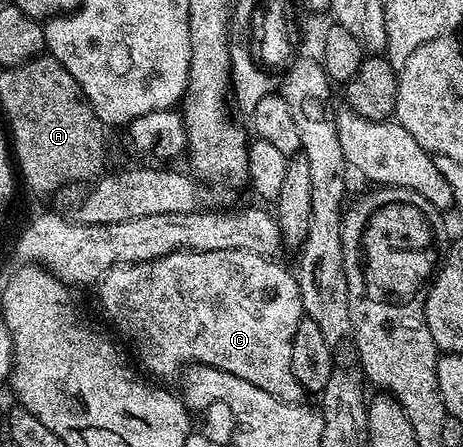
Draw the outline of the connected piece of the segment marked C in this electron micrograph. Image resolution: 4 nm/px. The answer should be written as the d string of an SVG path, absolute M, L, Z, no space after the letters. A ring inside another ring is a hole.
M185 250L144 263L121 263L99 280L99 307L119 326L121 334L131 338L140 361L155 375L178 376L184 365L196 363L241 377L241 381L249 381L249 385L257 385L286 403L297 403L305 392L293 377L291 358L293 333L304 318L303 306L294 274L275 261L252 251Z

